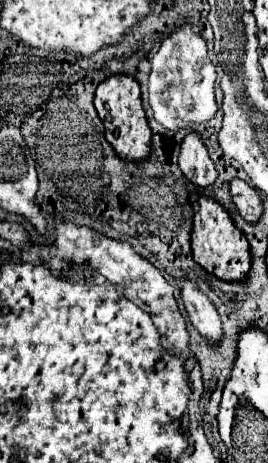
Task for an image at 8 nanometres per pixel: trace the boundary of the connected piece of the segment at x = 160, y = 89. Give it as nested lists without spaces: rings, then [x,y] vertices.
[[[188,23],[180,25],[168,39],[162,41],[160,51],[152,59],[150,71],[150,107],[154,119],[170,131],[180,131],[192,123],[210,121],[218,107],[214,101],[216,67],[208,59],[206,39]]]

